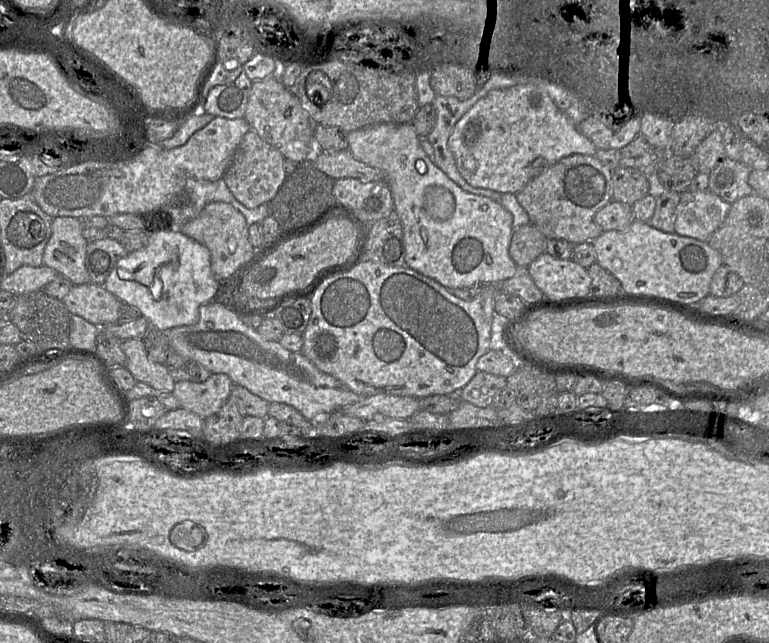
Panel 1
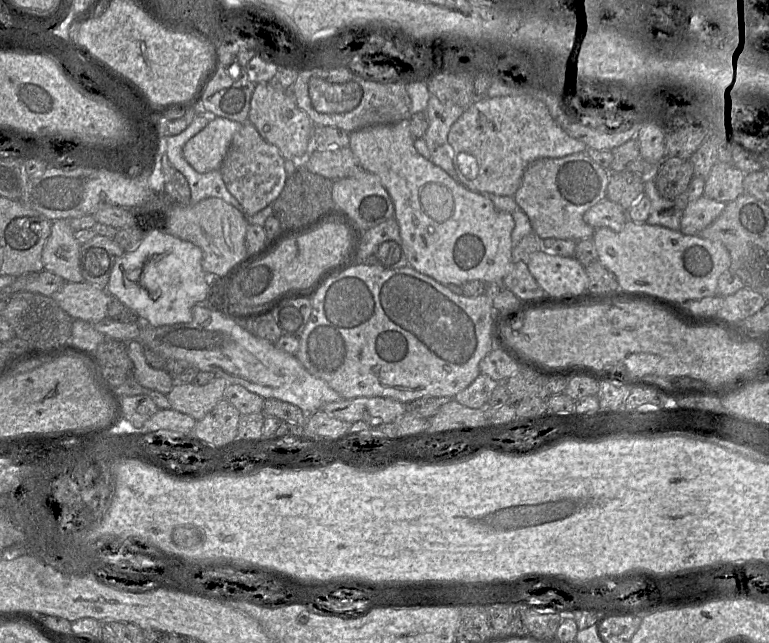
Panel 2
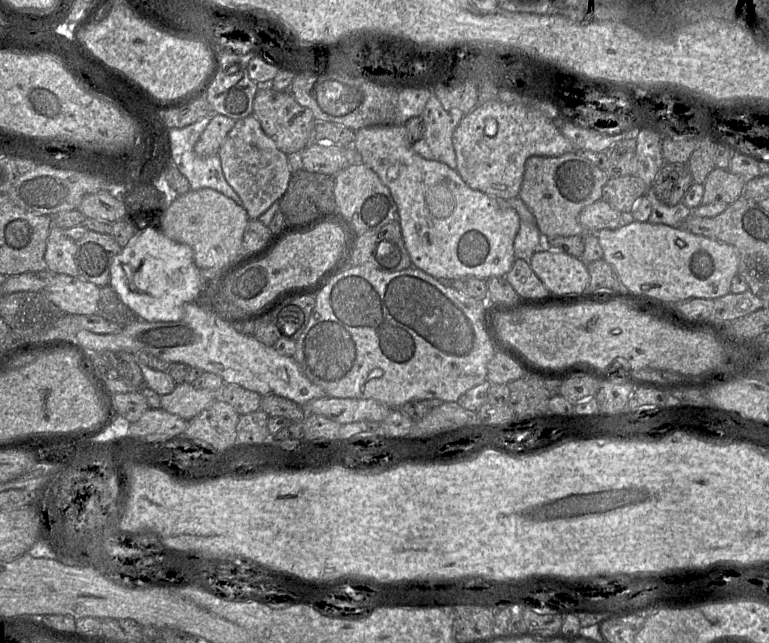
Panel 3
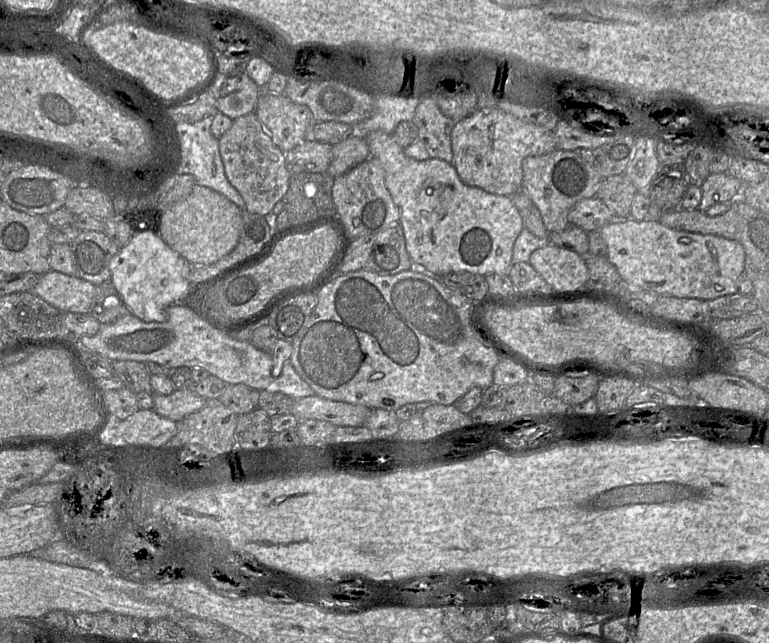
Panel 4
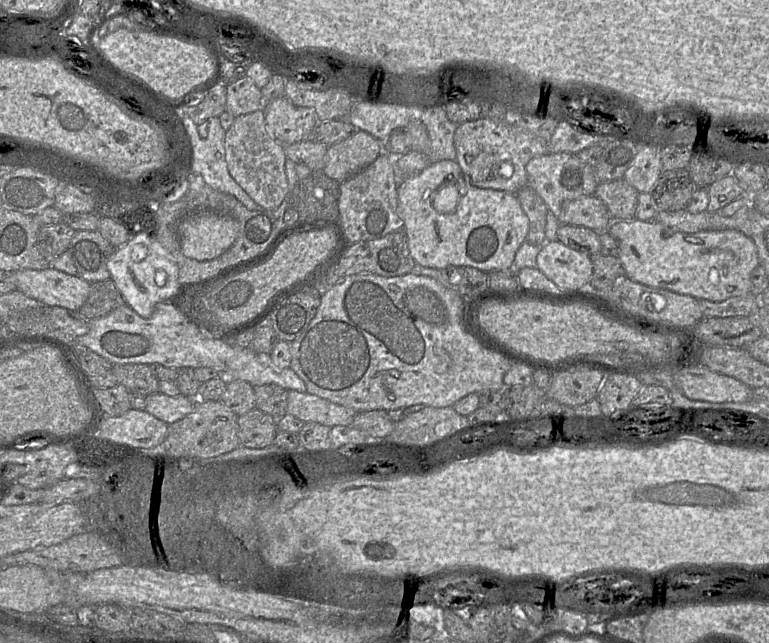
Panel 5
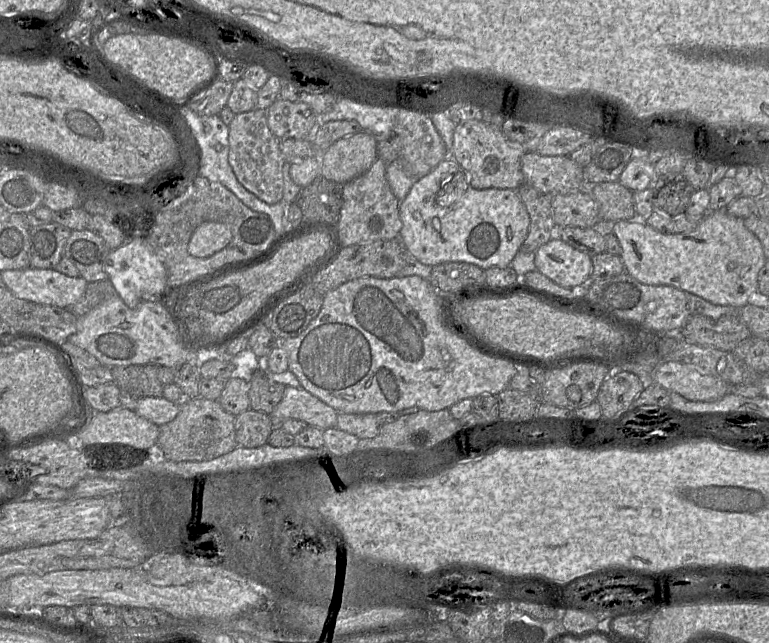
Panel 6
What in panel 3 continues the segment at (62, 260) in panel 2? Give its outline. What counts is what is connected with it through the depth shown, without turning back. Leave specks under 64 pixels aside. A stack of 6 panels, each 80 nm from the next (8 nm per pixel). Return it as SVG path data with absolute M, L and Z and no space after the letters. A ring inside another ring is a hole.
M53 225L49 234L45 253L47 268L53 274L66 274L72 277L78 277L79 270L76 264L76 241L72 241L66 237L63 234L63 229L68 228L55 227Z

